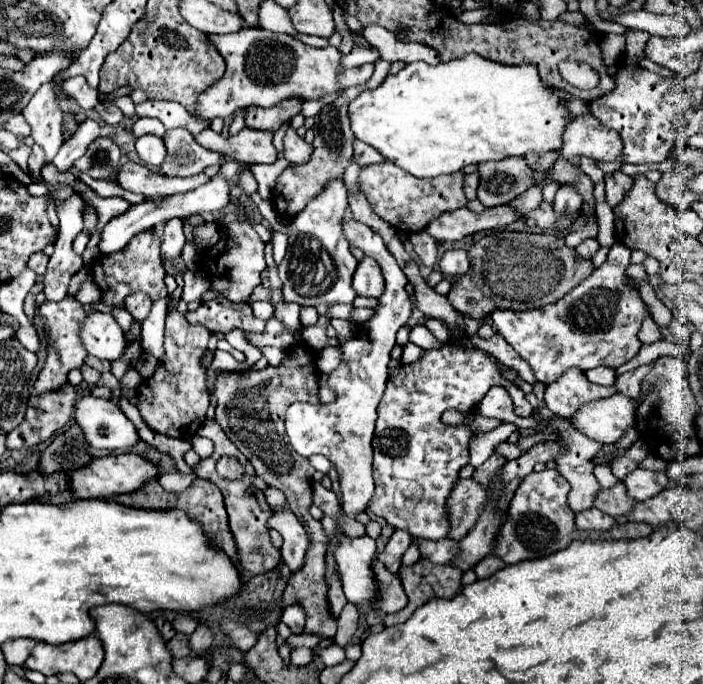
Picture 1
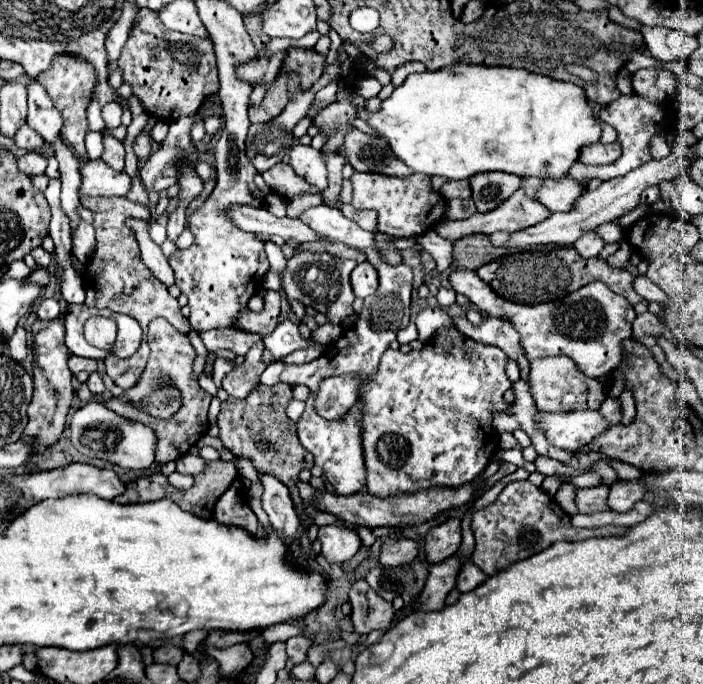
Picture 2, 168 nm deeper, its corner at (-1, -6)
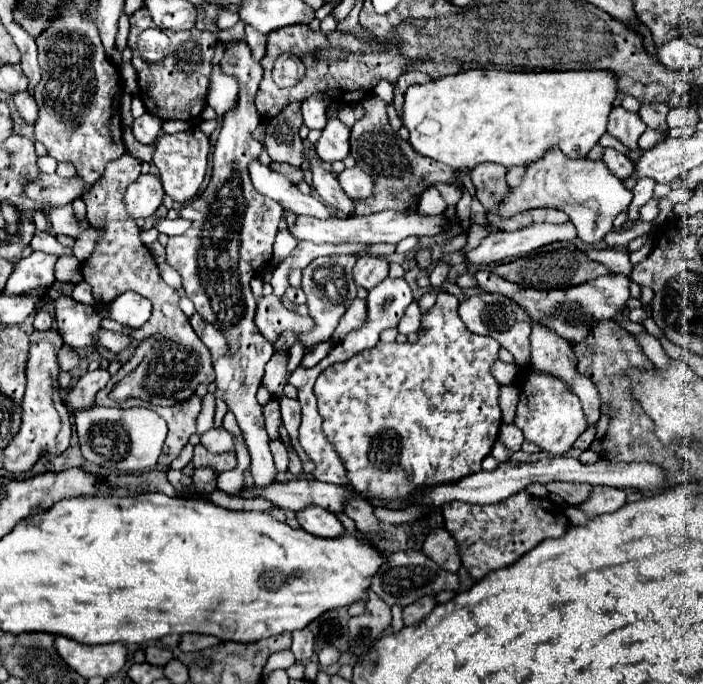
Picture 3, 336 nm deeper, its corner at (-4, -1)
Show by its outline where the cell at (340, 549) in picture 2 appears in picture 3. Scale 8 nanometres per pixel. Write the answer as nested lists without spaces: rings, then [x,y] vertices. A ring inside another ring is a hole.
[[[305,507],[303,511],[295,513],[295,519],[299,521],[299,525],[305,531],[315,533],[319,537],[339,537],[339,535],[343,535],[341,521],[331,511],[325,511],[323,507]]]

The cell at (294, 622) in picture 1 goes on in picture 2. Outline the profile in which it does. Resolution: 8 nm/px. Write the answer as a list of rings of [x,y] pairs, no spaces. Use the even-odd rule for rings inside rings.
[[[294,636],[286,640],[286,654],[292,660],[292,664],[300,664],[306,660],[306,650],[310,648],[310,640],[302,638],[302,636]]]

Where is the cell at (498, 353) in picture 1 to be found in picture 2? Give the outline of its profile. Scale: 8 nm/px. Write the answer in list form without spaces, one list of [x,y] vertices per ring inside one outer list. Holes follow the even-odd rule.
[[[484,316],[484,322],[480,326],[472,326],[466,318],[456,318],[454,324],[462,334],[466,334],[472,340],[502,348],[506,352],[506,356],[518,364],[522,380],[528,382],[530,362],[526,360],[526,356],[520,348],[520,336],[514,332],[512,324],[506,324],[506,322],[490,318],[490,316]]]

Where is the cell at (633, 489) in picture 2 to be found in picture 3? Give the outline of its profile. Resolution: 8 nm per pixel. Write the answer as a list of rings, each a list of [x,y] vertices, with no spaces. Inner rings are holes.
[[[593,487],[591,495],[587,501],[579,503],[579,511],[583,511],[587,517],[603,515],[603,513],[613,513],[615,509],[623,507],[627,503],[625,491],[617,487]]]

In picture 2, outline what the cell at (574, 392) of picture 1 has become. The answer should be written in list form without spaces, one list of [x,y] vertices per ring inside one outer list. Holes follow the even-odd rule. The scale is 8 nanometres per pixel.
[[[566,356],[556,358],[540,358],[530,362],[530,392],[536,400],[538,410],[542,412],[570,412],[570,410],[584,410],[592,408],[598,410],[604,402],[602,384],[594,378],[584,376],[576,364],[572,364]]]

